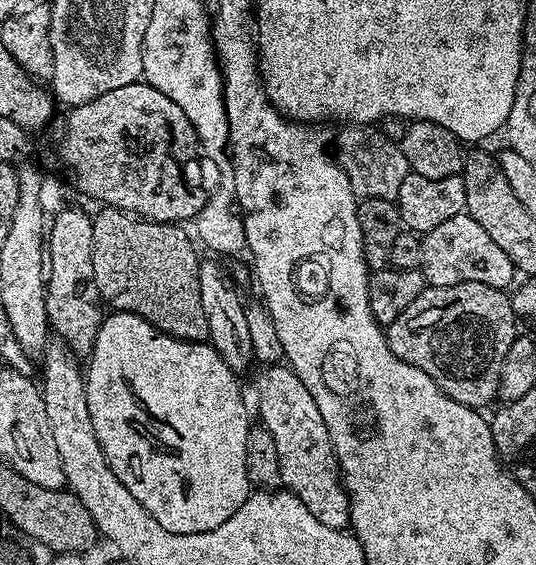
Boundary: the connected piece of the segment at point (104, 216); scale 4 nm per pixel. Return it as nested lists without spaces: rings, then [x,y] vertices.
[[[109,206],[94,212],[91,224],[93,281],[97,281],[99,297],[104,304],[115,311],[128,311],[149,321],[149,325],[156,327],[163,335],[172,335],[174,339],[183,339],[186,343],[208,342],[209,321],[205,321],[205,309],[201,305],[201,285],[197,285],[201,255],[195,252],[196,244],[192,236],[187,236],[180,224],[153,223],[150,219],[140,219]]]

